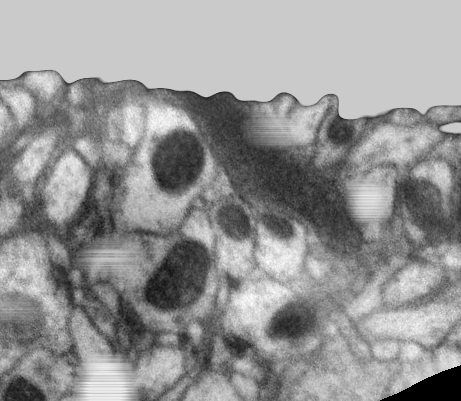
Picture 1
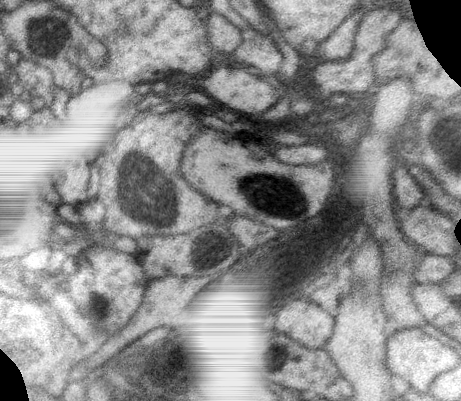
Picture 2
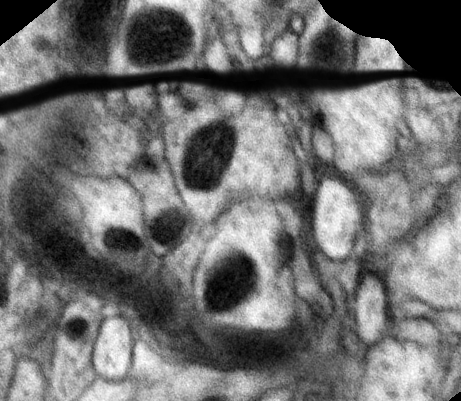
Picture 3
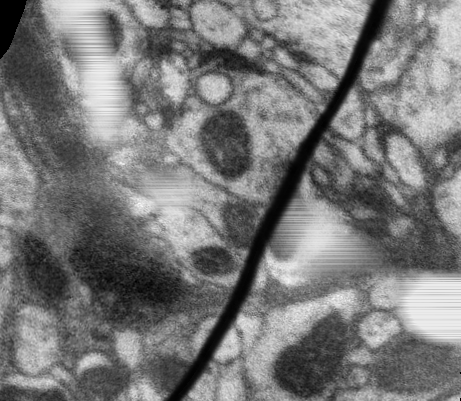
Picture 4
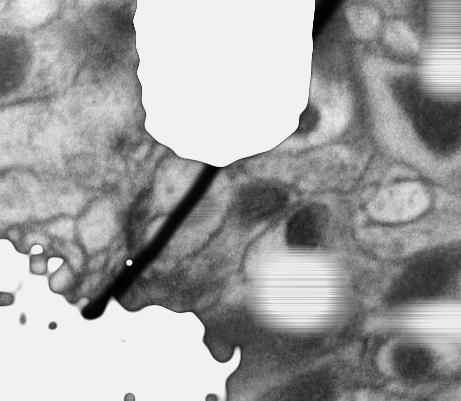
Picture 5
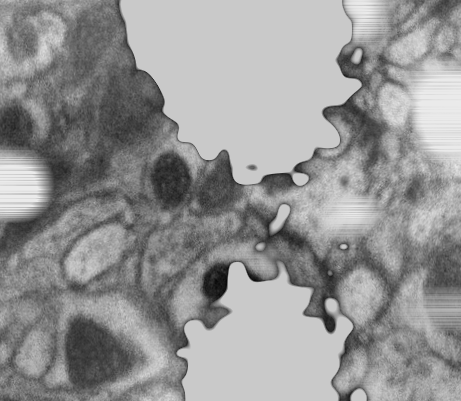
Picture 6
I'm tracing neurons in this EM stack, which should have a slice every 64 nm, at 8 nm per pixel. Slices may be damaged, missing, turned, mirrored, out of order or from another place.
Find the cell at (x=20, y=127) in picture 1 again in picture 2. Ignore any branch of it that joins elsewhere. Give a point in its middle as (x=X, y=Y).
(x=337, y=46)

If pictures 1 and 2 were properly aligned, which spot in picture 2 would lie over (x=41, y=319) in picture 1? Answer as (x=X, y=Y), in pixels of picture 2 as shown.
(x=125, y=57)

